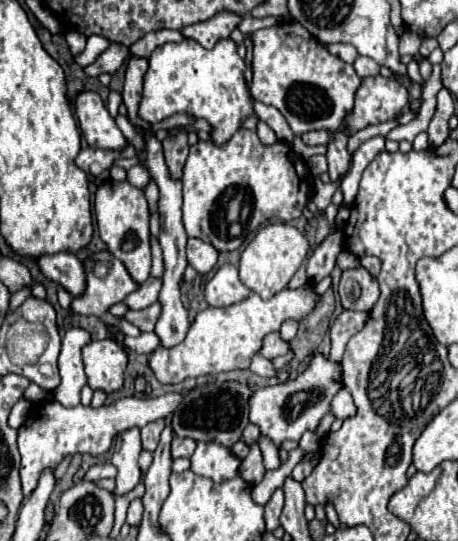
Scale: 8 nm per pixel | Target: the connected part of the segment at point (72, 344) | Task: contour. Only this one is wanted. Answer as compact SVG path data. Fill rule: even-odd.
M72 327L62 339L62 351L58 357L62 383L54 389L54 399L64 407L76 407L80 403L80 391L86 385L86 373L82 363L82 347L91 341L91 335L84 329Z

